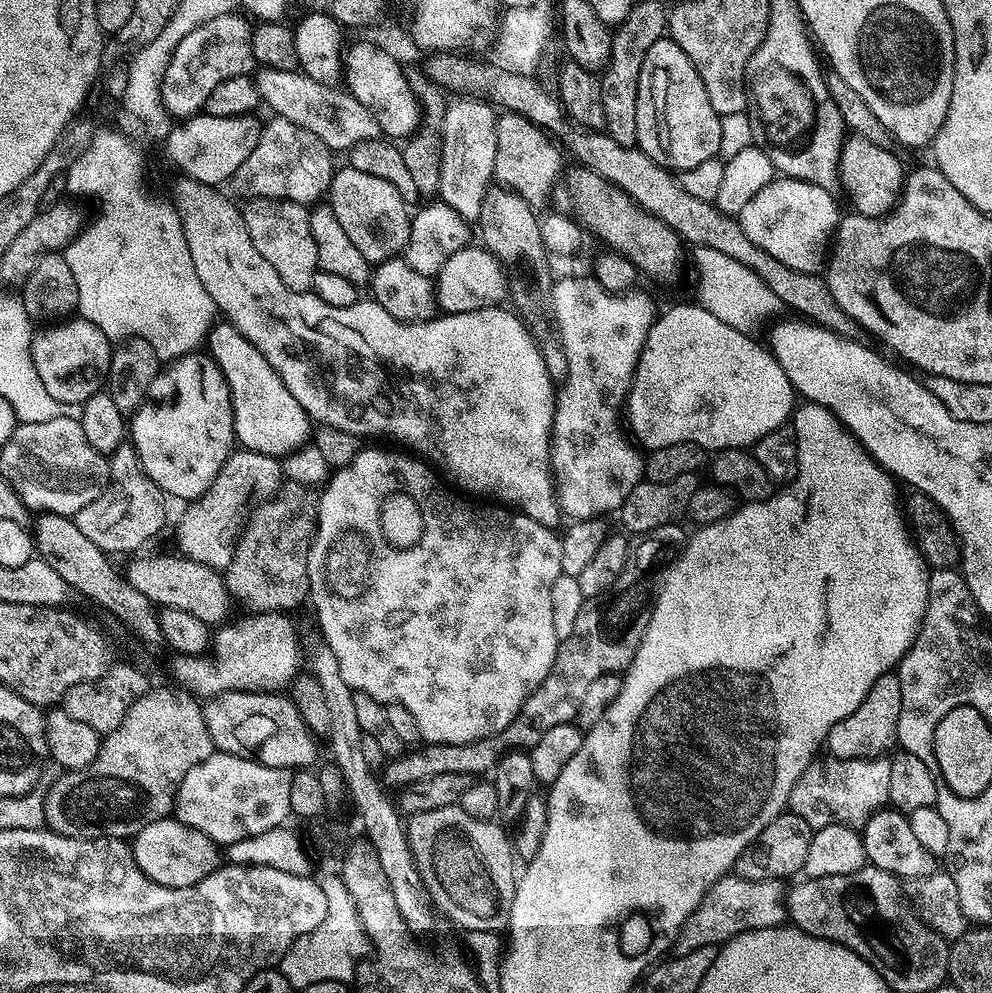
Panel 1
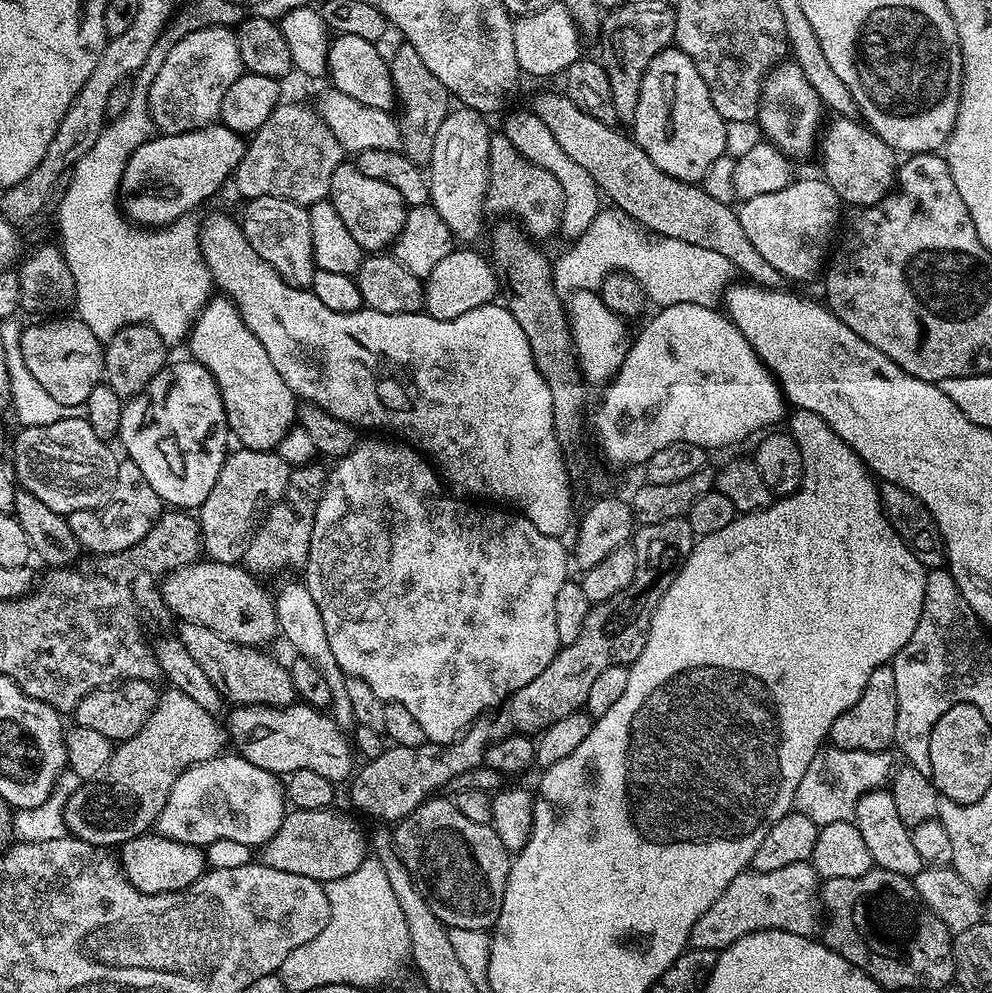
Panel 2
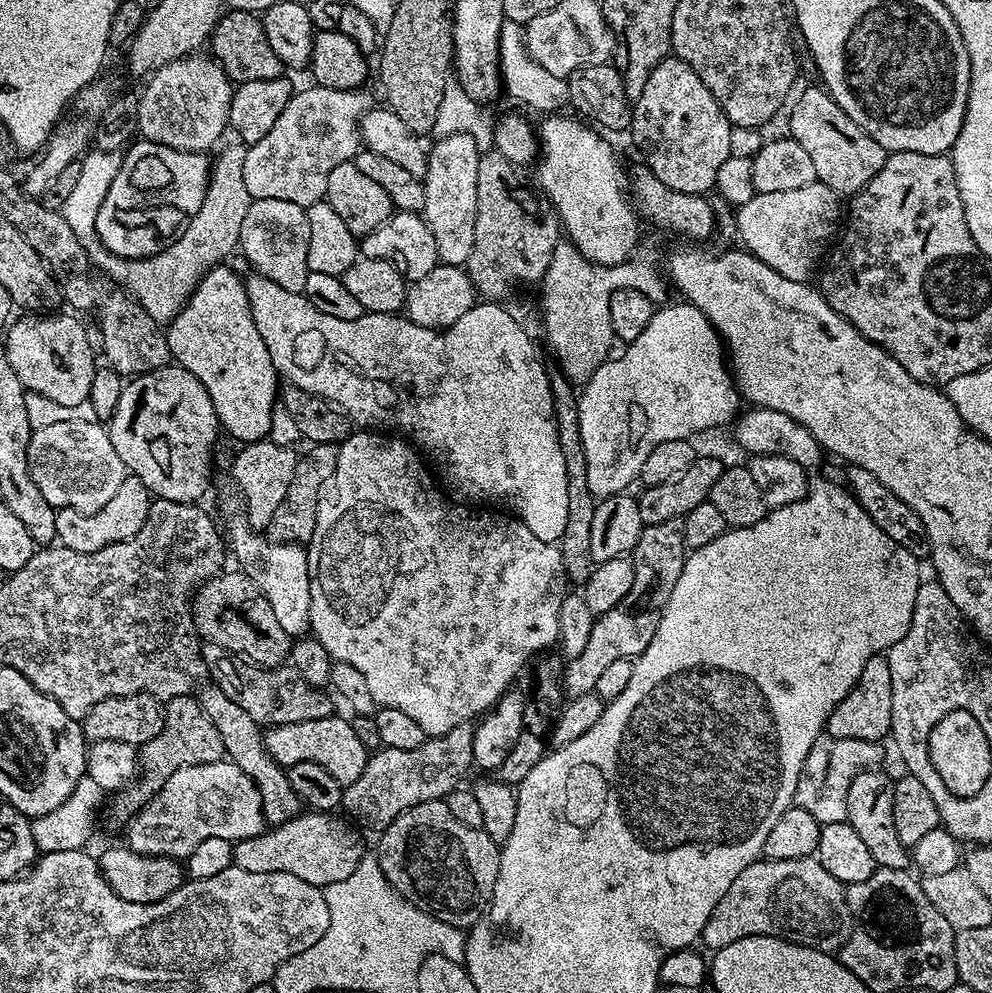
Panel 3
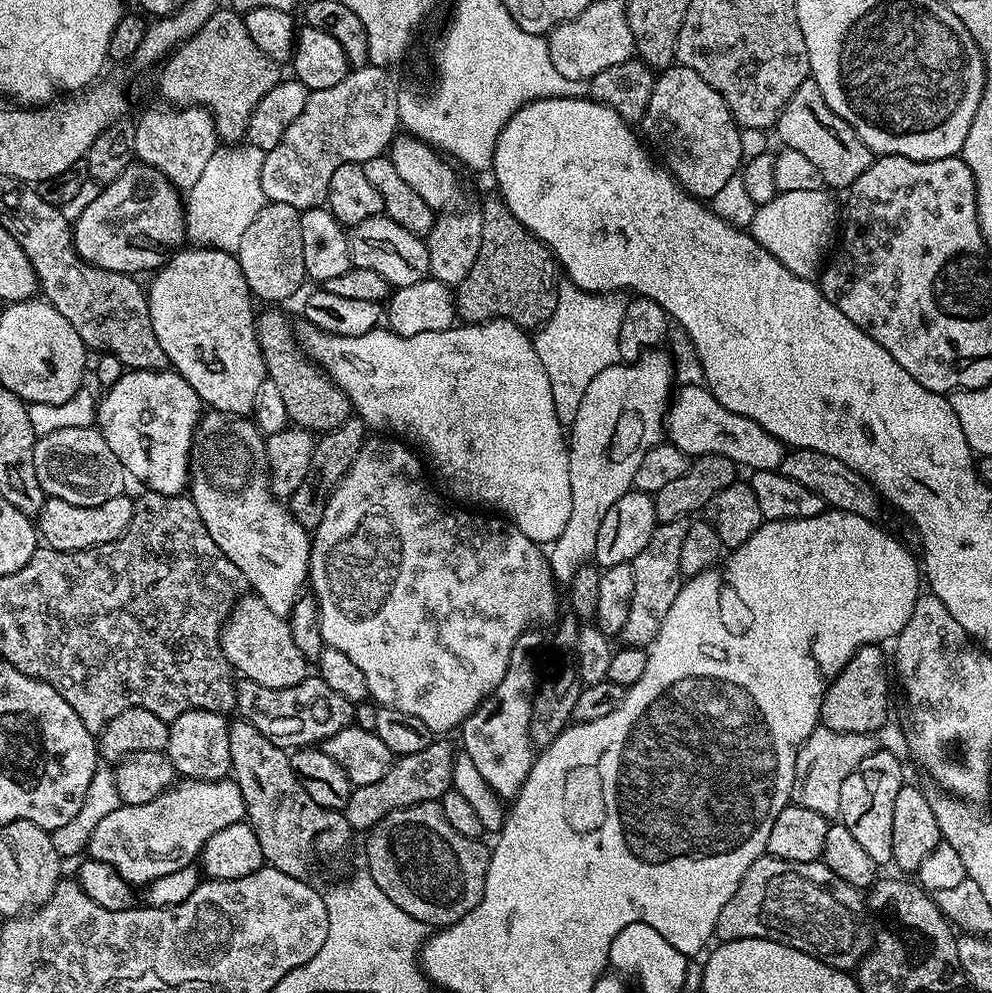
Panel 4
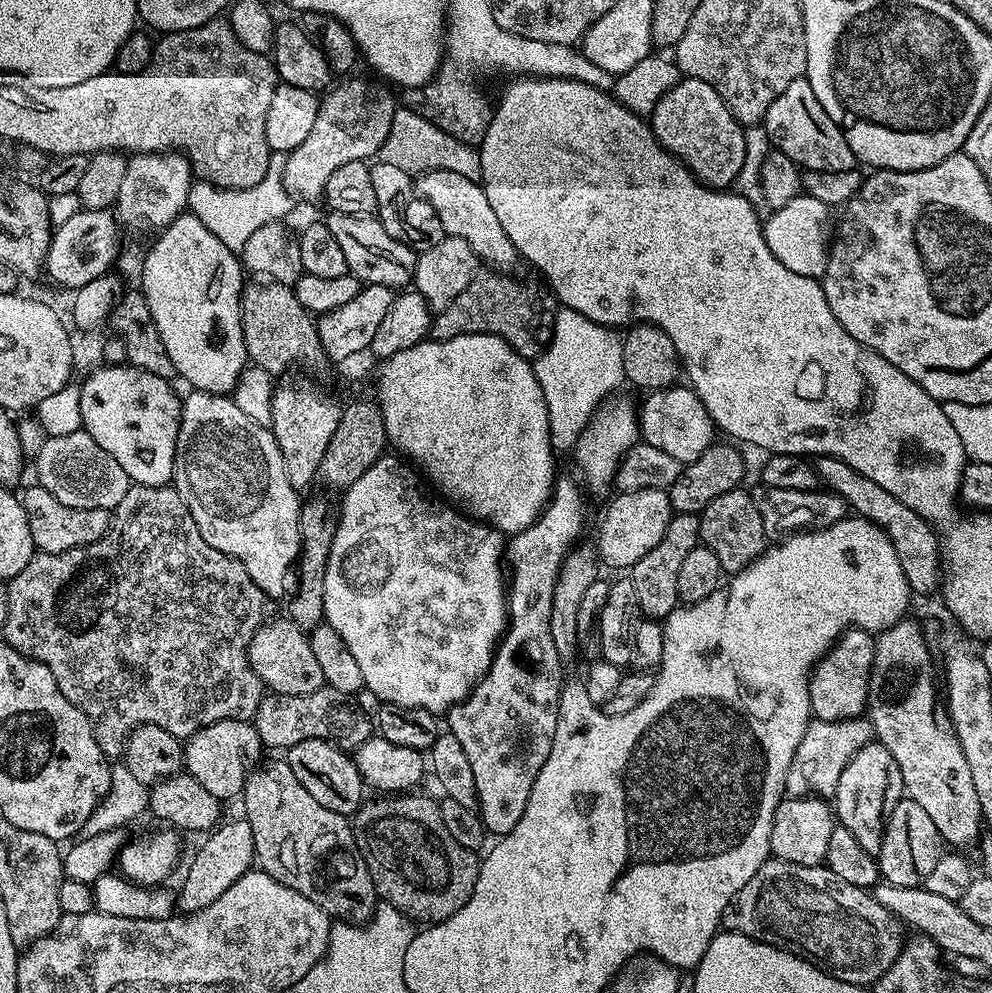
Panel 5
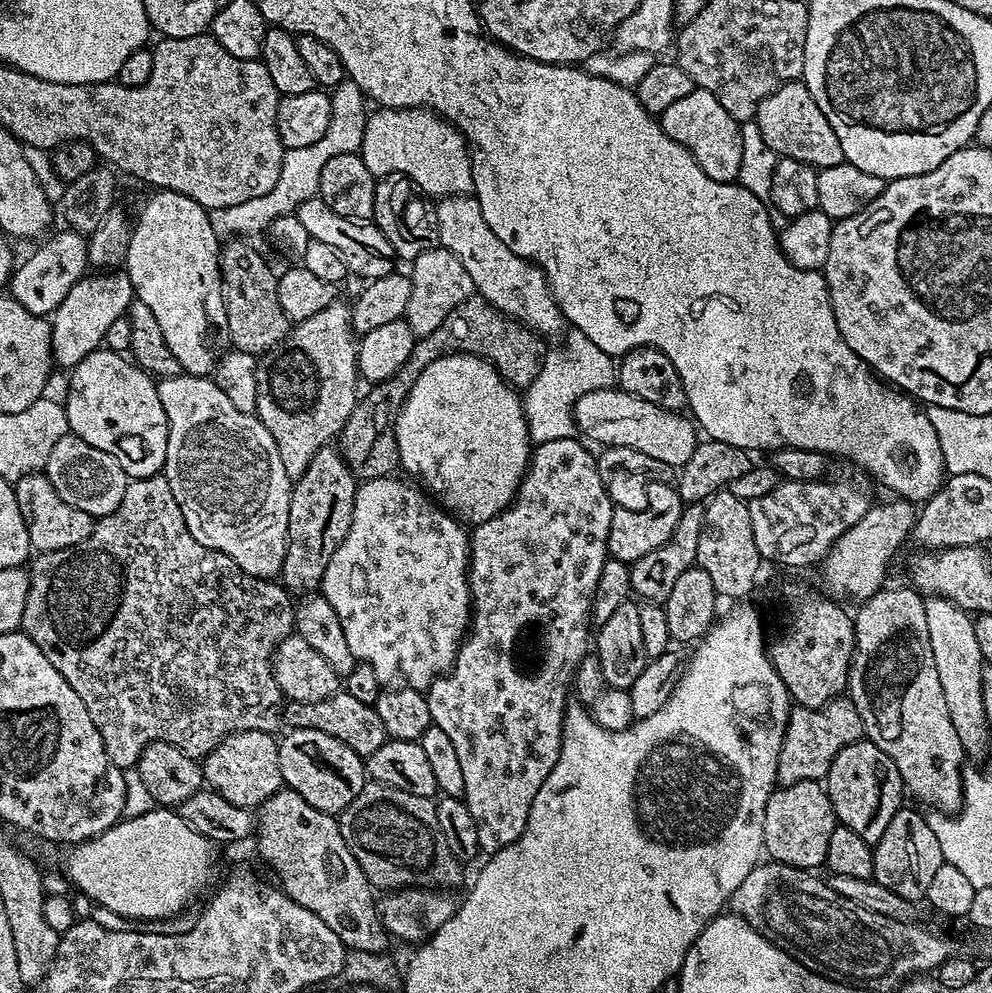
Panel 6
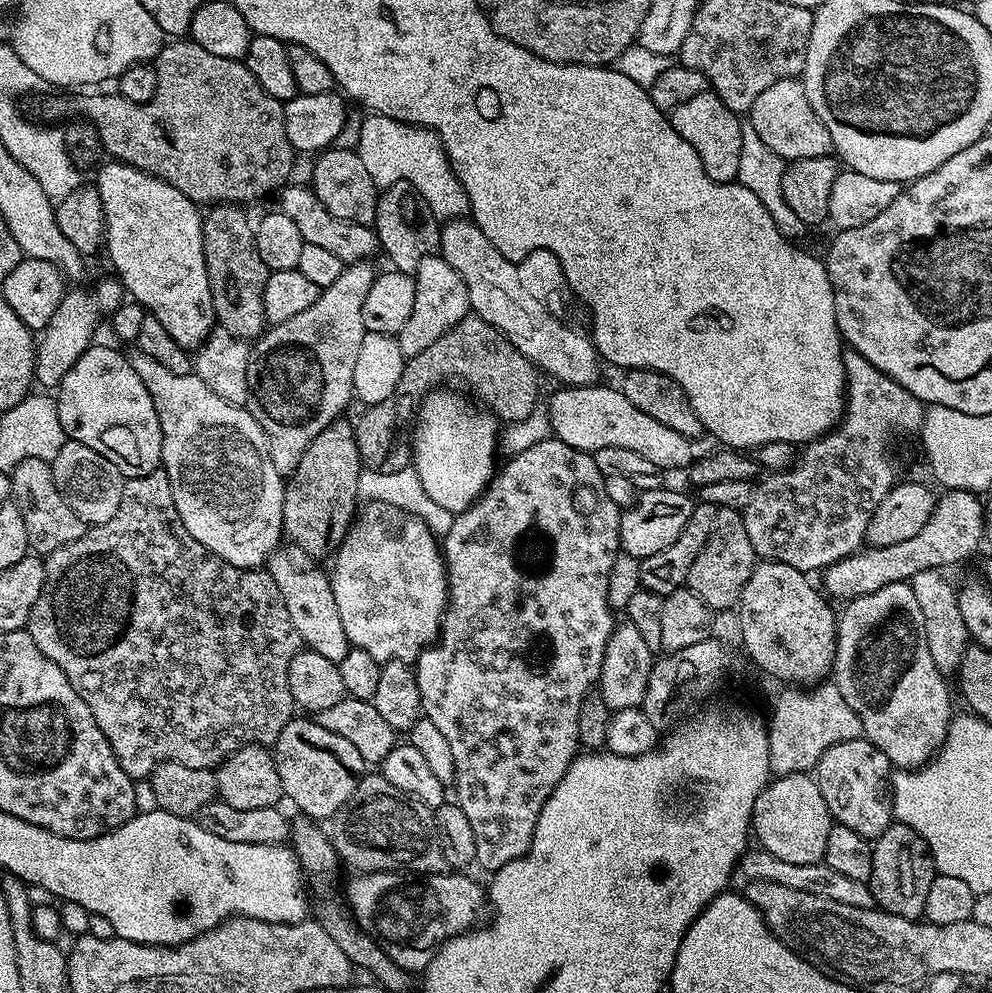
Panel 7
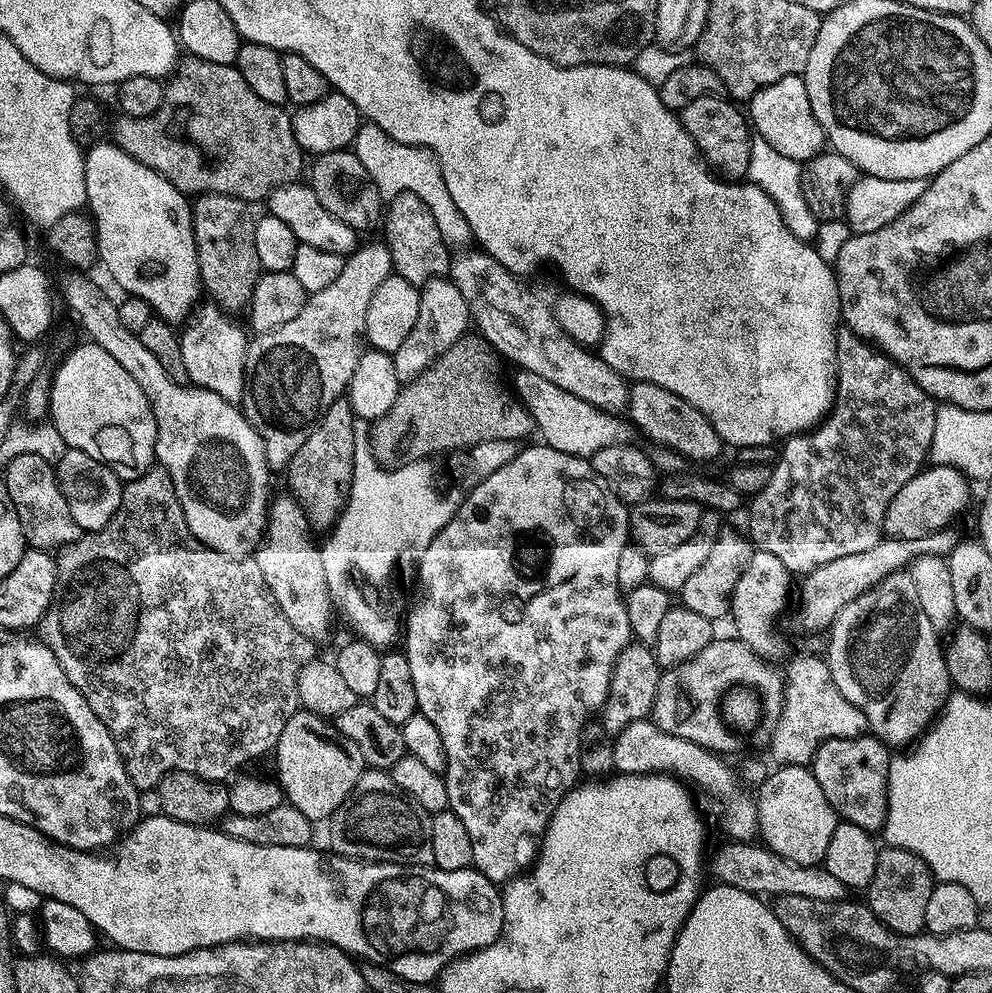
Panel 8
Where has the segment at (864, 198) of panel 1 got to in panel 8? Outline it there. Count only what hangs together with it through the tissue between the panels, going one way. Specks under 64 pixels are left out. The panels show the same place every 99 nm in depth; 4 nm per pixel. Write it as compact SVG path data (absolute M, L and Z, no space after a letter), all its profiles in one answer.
M803 75L778 78L778 82L758 90L747 101L746 115L755 134L787 158L807 162L825 151L826 137L818 118L814 118L814 106L810 106Z

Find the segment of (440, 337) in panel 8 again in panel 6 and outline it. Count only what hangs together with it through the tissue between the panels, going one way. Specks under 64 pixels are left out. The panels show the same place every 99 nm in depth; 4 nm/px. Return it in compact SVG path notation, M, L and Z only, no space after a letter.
M431 248L426 250L426 254L418 254L418 258L411 261L410 268L412 293L403 319L407 320L410 330L419 338L426 334L434 334L434 330L438 330L438 326L446 322L450 310L469 300L474 294L474 289L470 282L470 274L466 274L462 262L458 262L458 258L454 258L454 254L450 254L450 250L445 248Z

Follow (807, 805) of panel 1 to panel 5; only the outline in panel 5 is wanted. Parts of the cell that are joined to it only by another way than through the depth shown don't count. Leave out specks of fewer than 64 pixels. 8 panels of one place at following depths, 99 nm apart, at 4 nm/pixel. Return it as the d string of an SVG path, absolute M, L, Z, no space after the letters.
M855 716L845 720L826 722L809 719L806 734L802 734L802 742L798 742L798 750L794 750L794 758L790 762L790 770L786 770L785 793L793 796L835 797L838 790L838 778L842 778L842 770L862 750L862 746L873 743L872 723L864 716Z

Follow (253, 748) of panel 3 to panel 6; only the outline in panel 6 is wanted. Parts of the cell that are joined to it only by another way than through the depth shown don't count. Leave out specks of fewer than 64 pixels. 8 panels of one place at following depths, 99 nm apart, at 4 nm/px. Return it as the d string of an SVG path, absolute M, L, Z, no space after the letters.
M287 786L281 787L280 791L275 792L258 809L258 819L254 824L255 840L261 858L272 867L273 874L280 879L279 887L284 895L298 902L298 906L306 906L310 914L318 914L318 918L322 918L322 922L326 922L326 926L330 926L330 930L338 934L345 949L378 953L387 949L384 947L390 943L390 937L380 922L377 901L372 901L374 889L368 883L362 866L358 866L351 848L348 847L348 840L342 838L339 819L333 813L318 810L310 806L310 802L302 798L302 794Z

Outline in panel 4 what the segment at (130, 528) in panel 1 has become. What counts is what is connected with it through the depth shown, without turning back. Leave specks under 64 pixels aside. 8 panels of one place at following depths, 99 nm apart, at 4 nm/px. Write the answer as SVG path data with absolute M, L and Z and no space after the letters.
M121 494L110 498L110 502L102 502L102 506L74 506L70 502L62 502L62 498L47 497L34 523L38 536L47 547L59 552L77 552L87 548L97 548L106 542L114 542L122 538L122 534L130 526L132 517L136 515L133 497Z

